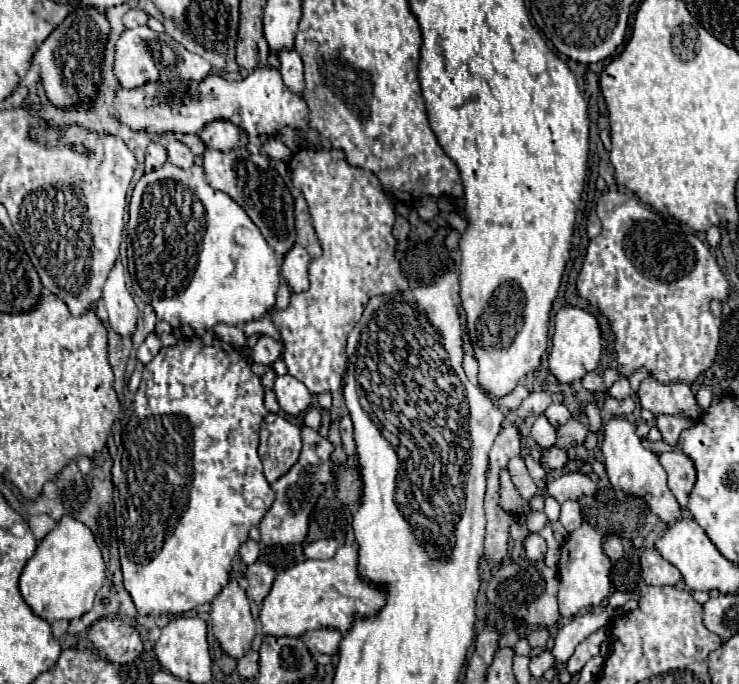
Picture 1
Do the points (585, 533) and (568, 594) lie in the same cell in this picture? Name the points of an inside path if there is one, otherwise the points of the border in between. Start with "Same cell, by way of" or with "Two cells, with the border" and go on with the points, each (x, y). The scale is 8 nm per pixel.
Same cell, by way of (588, 561)

